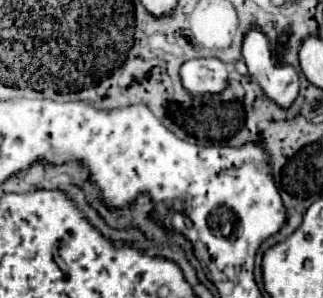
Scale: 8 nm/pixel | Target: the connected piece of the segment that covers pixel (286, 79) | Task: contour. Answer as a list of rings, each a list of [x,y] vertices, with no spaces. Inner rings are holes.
[[[252,28],[242,46],[242,58],[252,78],[258,80],[262,92],[280,108],[290,108],[300,92],[298,74],[292,66],[280,64],[268,44],[268,38]]]

